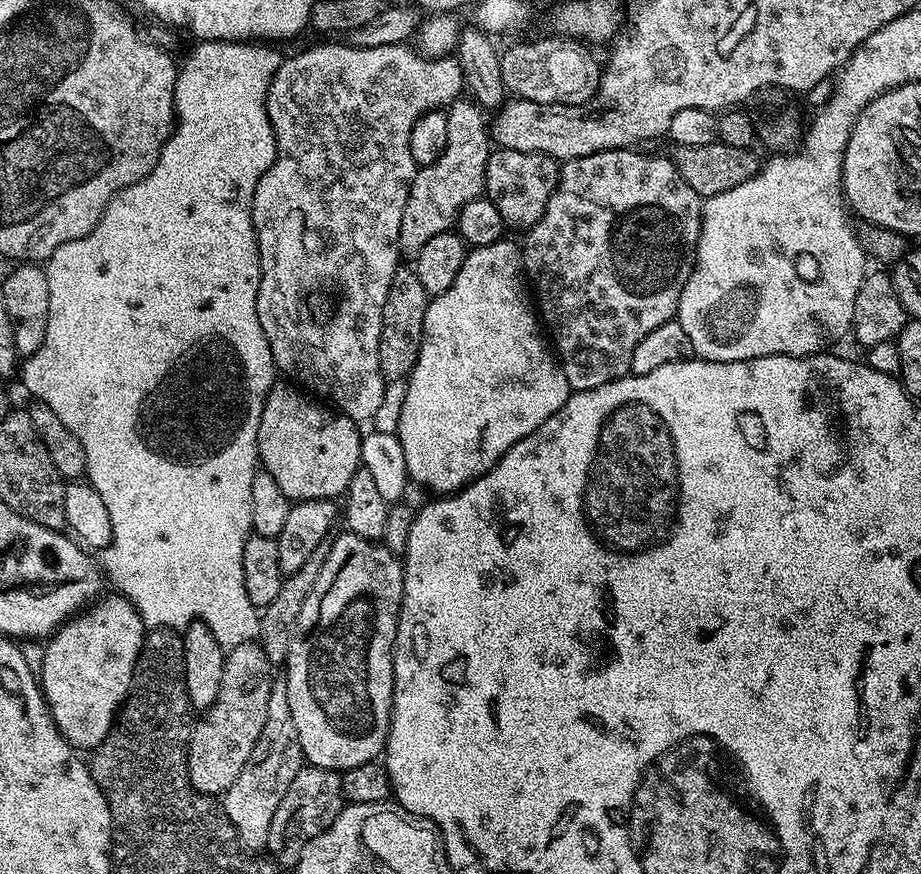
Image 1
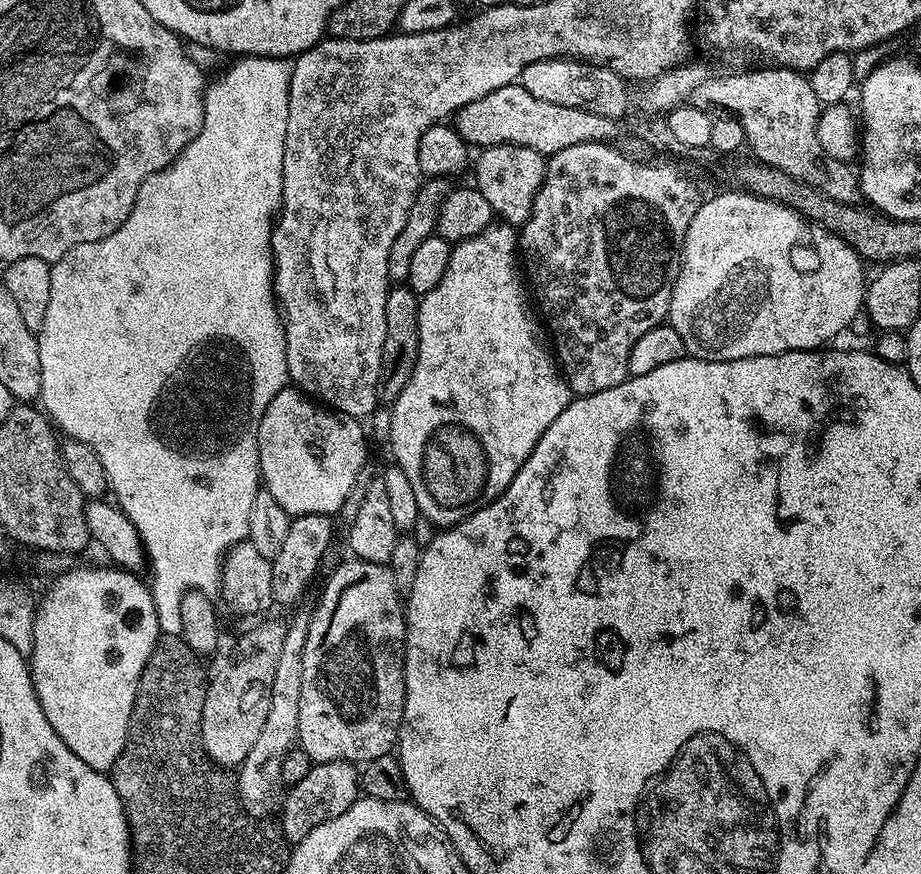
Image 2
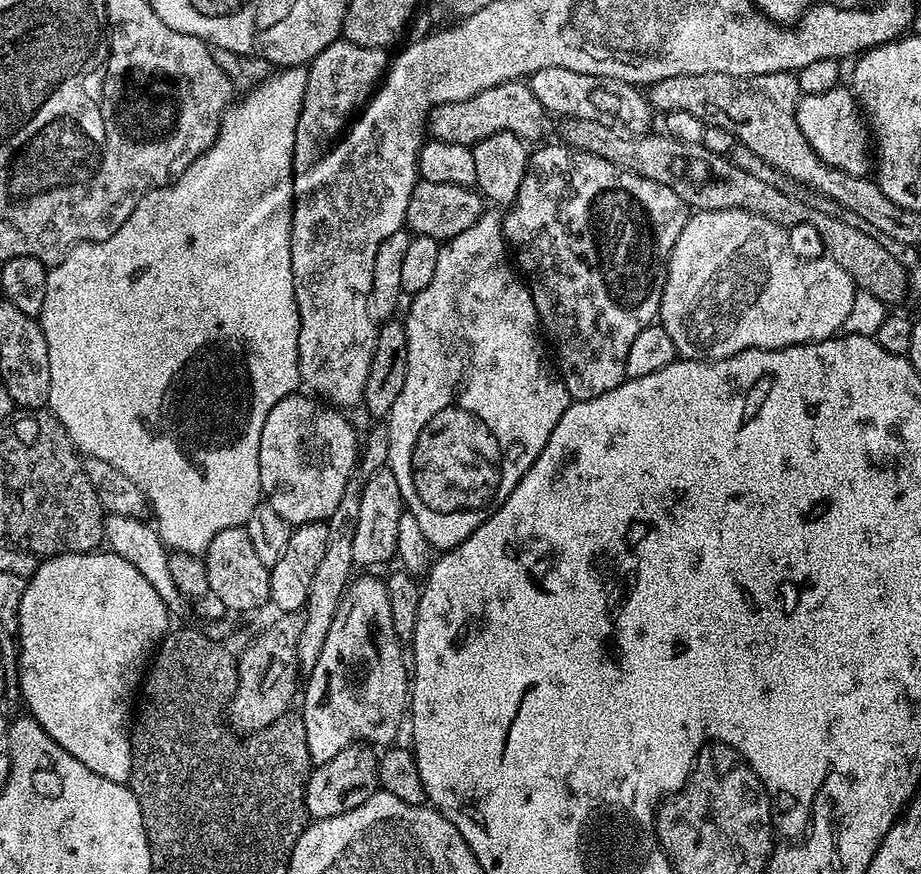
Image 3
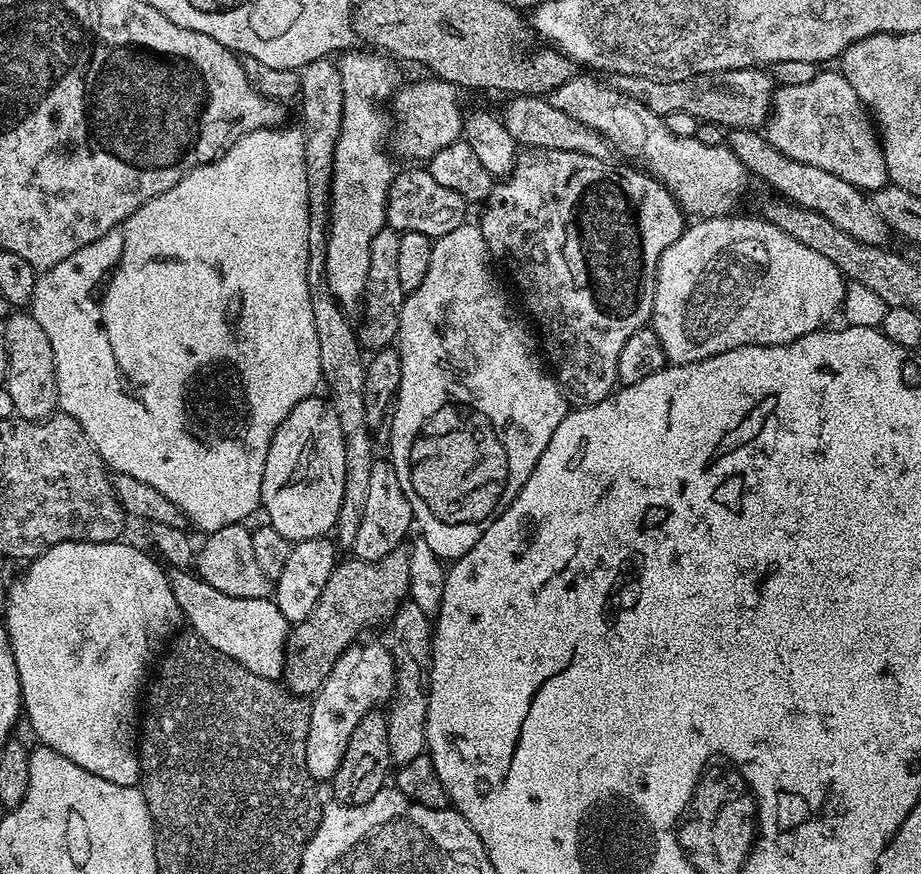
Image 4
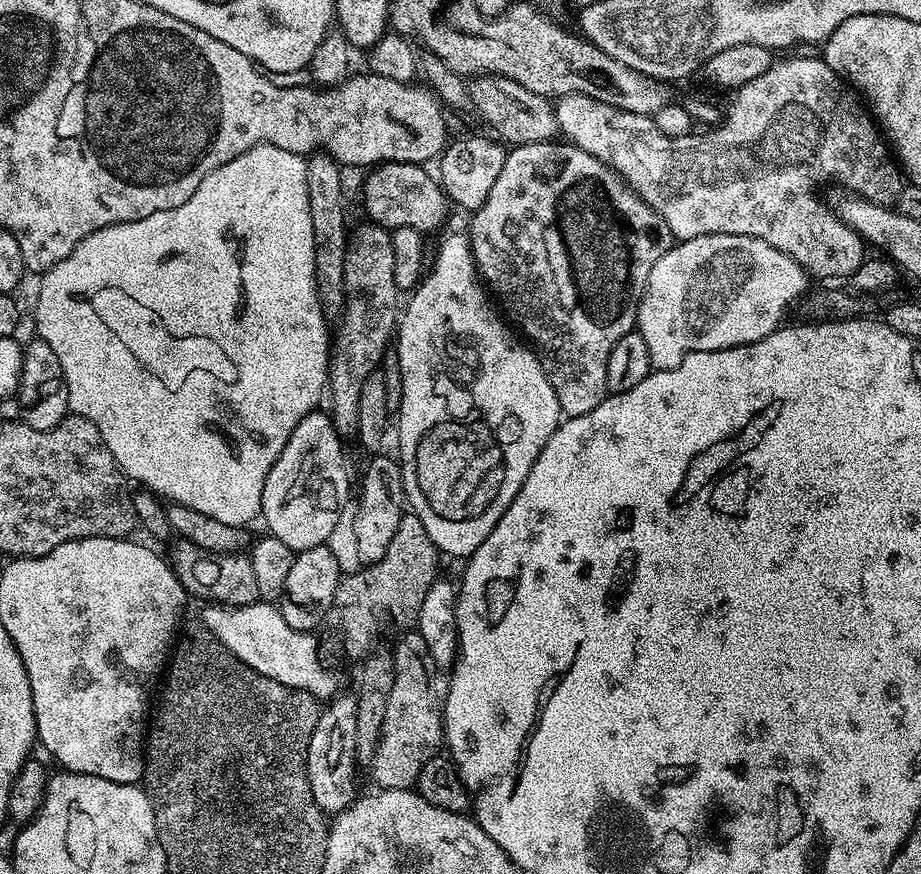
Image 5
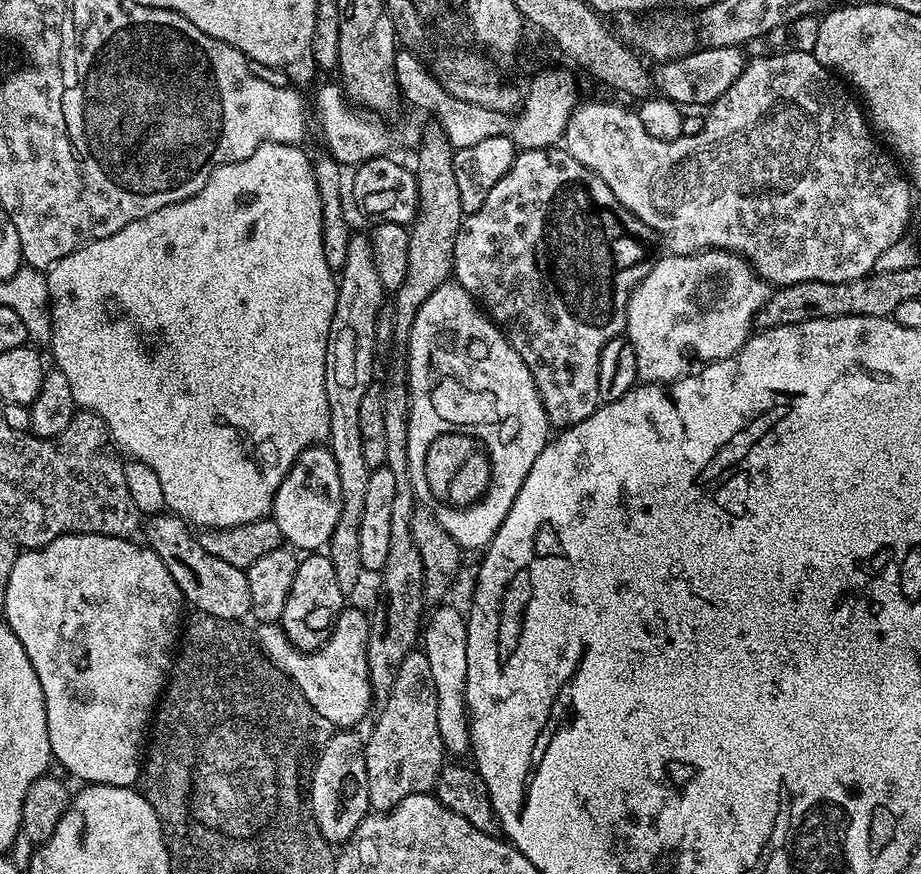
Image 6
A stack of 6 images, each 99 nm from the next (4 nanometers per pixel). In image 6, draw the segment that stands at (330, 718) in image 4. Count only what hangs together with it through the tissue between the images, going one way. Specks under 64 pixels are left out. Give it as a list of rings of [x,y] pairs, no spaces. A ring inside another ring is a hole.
[[[356,730],[331,733],[333,736],[321,746],[316,756],[316,765],[312,768],[312,789],[306,792],[310,801],[311,823],[333,846],[351,838],[370,812],[364,740],[358,733]]]

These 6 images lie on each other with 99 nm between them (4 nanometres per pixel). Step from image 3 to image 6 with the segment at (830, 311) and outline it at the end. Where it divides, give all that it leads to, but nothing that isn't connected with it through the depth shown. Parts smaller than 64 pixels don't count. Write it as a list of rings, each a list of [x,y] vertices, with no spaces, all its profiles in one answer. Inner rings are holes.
[[[709,248],[706,252],[695,252],[689,256],[674,256],[664,254],[661,260],[657,259],[652,265],[652,269],[642,278],[642,282],[630,294],[628,303],[628,323],[626,325],[626,335],[628,341],[634,346],[634,358],[638,358],[637,377],[646,384],[669,385],[673,380],[680,379],[685,375],[684,352],[693,352],[700,359],[700,362],[711,362],[721,360],[727,356],[733,356],[747,342],[749,336],[753,335],[756,315],[762,310],[762,306],[768,301],[770,295],[770,285],[763,280],[760,275],[753,270],[752,265],[744,257],[736,252],[728,252],[725,248]]]

